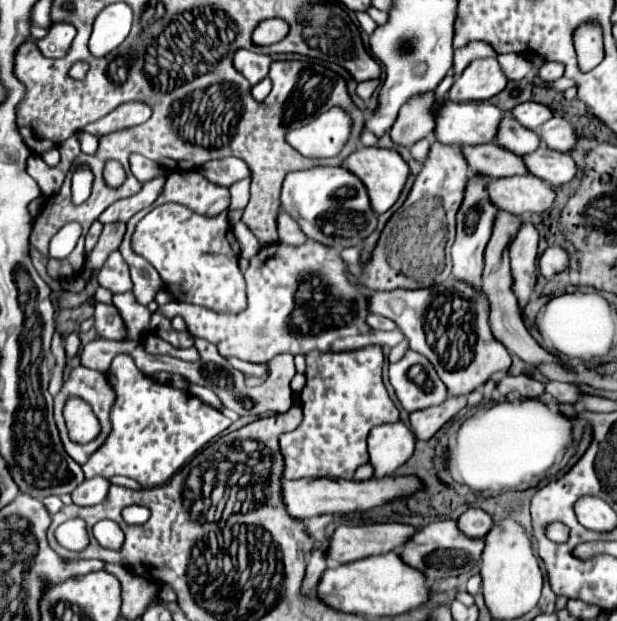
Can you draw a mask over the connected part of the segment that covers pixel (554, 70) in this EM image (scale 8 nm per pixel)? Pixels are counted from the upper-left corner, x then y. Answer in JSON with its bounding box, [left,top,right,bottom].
[538,61,564,83]

